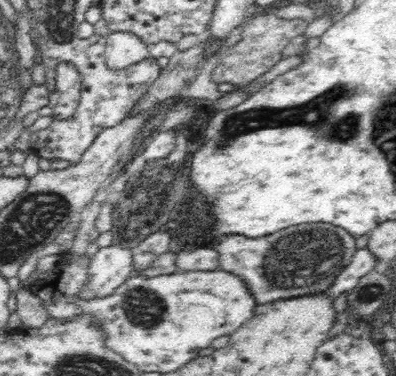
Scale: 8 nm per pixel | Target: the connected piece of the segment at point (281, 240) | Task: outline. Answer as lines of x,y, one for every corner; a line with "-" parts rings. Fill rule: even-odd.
307,224
267,234
265,238
227,236
214,249
218,252
218,268
238,275
261,305
326,291
351,262
357,250
355,240
344,228

